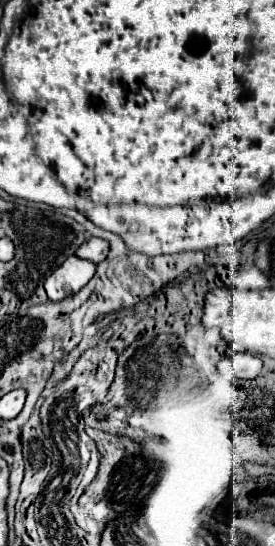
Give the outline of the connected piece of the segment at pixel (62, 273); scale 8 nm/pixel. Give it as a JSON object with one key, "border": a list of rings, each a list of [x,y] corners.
{"border":[[[69,256],[47,280],[45,290],[49,300],[63,300],[73,292],[79,292],[91,278],[97,266],[91,260],[81,260],[79,256]]]}

